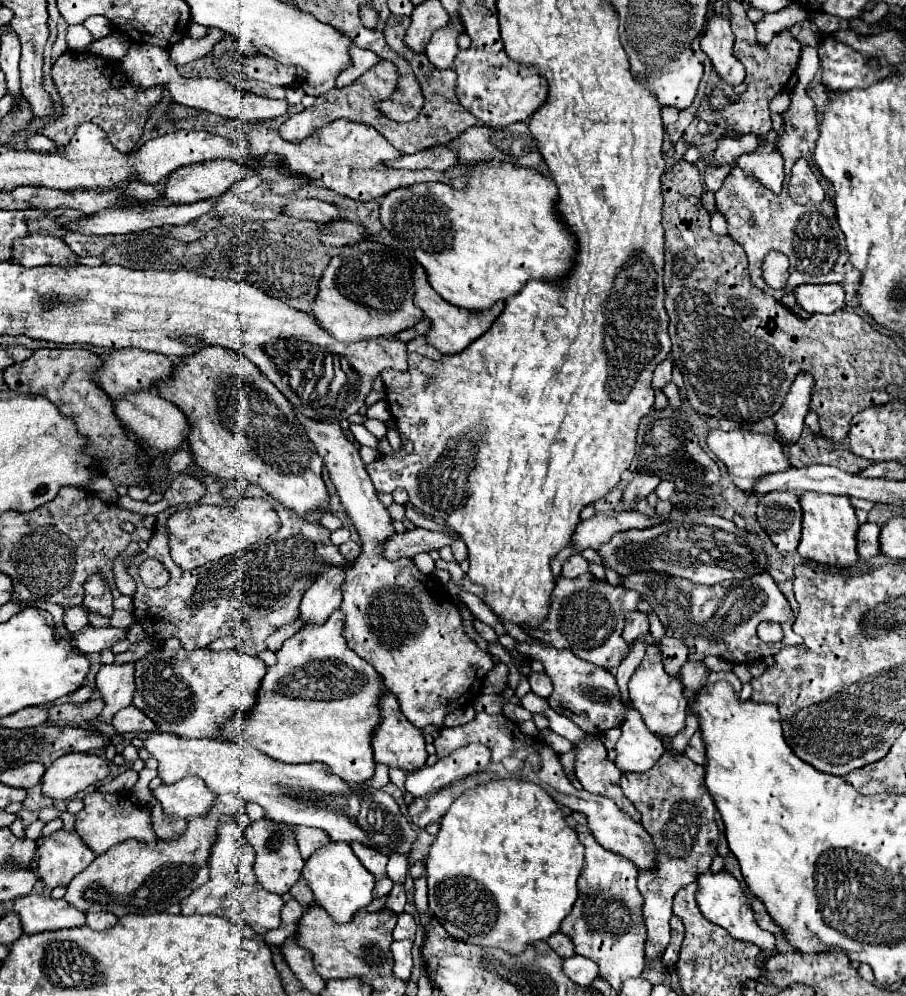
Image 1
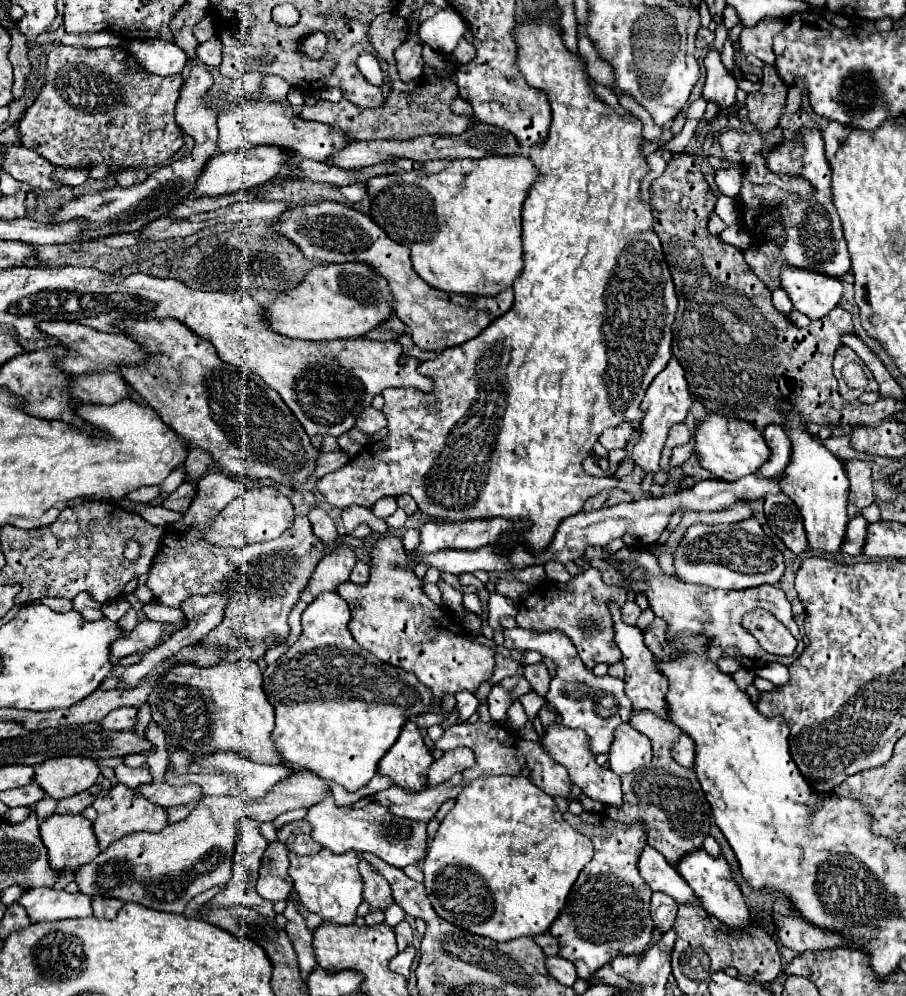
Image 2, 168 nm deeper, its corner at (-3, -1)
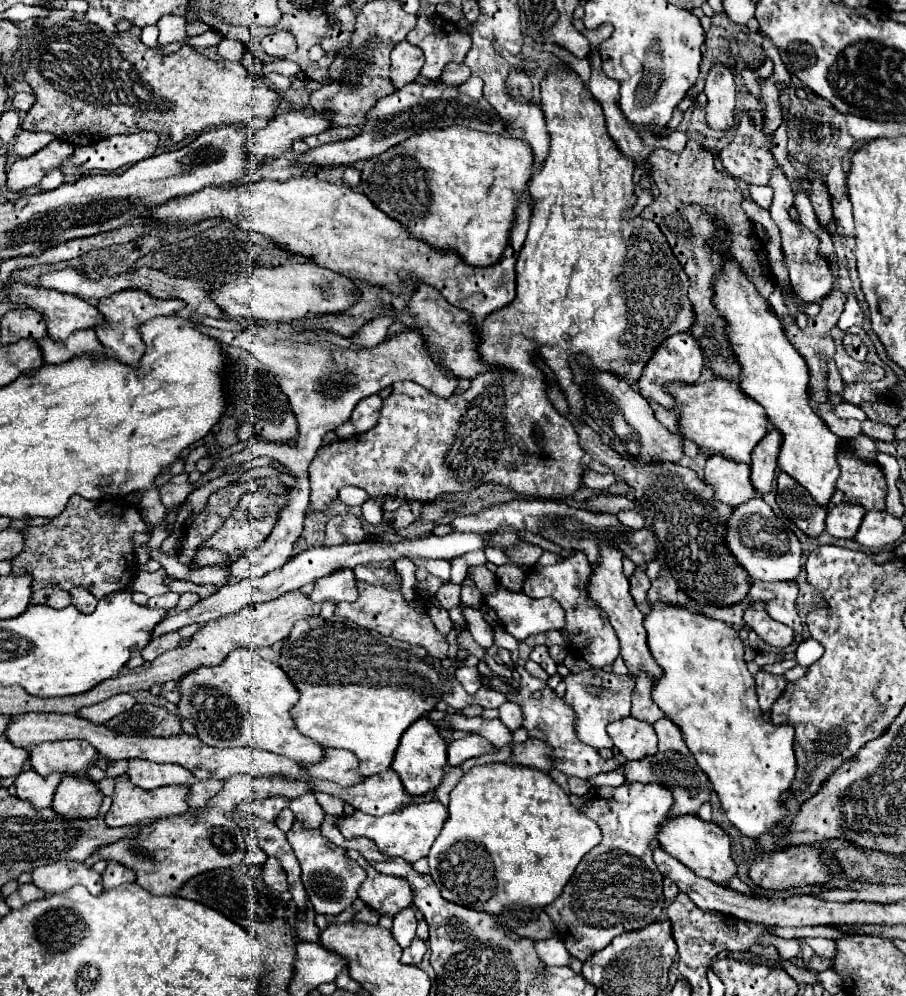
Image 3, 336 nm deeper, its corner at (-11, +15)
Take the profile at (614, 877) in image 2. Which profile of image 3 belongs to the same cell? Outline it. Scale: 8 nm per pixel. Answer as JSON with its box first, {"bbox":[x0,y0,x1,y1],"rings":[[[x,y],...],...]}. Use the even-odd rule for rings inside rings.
{"bbox":[544,784,672,962],"rings":[[[622,784],[618,788],[590,788],[588,794],[570,796],[570,800],[600,826],[602,842],[582,858],[564,892],[544,910],[554,920],[558,938],[570,954],[586,962],[612,938],[660,918],[664,908],[662,874],[652,860],[650,842],[668,816],[672,796],[660,784],[632,784],[632,788]]]}

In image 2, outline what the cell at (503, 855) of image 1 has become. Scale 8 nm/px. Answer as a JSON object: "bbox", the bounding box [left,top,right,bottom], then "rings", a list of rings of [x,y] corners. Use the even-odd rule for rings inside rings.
{"bbox":[422,776,592,942],"rings":[[[492,776],[476,778],[458,794],[454,808],[442,820],[432,846],[426,852],[422,872],[432,908],[448,922],[506,942],[520,936],[538,936],[548,932],[560,914],[566,896],[580,870],[592,860],[592,842],[576,832],[556,808],[552,796],[536,788],[528,778]]]}

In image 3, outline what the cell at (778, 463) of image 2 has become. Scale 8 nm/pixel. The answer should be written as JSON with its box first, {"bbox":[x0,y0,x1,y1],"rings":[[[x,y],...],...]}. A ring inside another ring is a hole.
{"bbox":[752,428,782,494],"rings":[[[772,428],[752,452],[752,480],[756,482],[756,488],[760,488],[762,494],[770,492],[772,488],[780,446],[782,446],[782,434],[776,428]]]}

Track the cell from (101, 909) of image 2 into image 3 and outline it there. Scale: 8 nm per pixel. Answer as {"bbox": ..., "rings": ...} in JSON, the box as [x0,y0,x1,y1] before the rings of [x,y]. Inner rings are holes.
{"bbox":[102,862,136,890],"rings":[[[110,862],[102,874],[104,878],[104,890],[112,890],[120,884],[128,884],[128,882],[134,882],[136,880],[136,874],[130,870],[130,868],[124,868],[122,864],[116,864],[116,862]]]}

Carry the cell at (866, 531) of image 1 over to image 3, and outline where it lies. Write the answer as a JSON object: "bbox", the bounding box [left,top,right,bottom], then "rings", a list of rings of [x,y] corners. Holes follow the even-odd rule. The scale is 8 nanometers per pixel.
{"bbox":[826,504,866,538],"rings":[[[838,504],[828,510],[826,518],[826,532],[836,538],[854,538],[866,510],[858,504]]]}

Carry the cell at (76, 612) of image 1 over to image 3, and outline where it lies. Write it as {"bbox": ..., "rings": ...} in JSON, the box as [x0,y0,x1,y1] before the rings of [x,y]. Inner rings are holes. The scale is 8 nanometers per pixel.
{"bbox":[32,586,72,608],"rings":[[[46,586],[46,588],[40,588],[32,594],[32,602],[38,602],[38,604],[48,604],[52,608],[64,608],[68,604],[72,604],[72,596],[68,590],[62,590],[62,588],[52,588],[52,586]]]}

